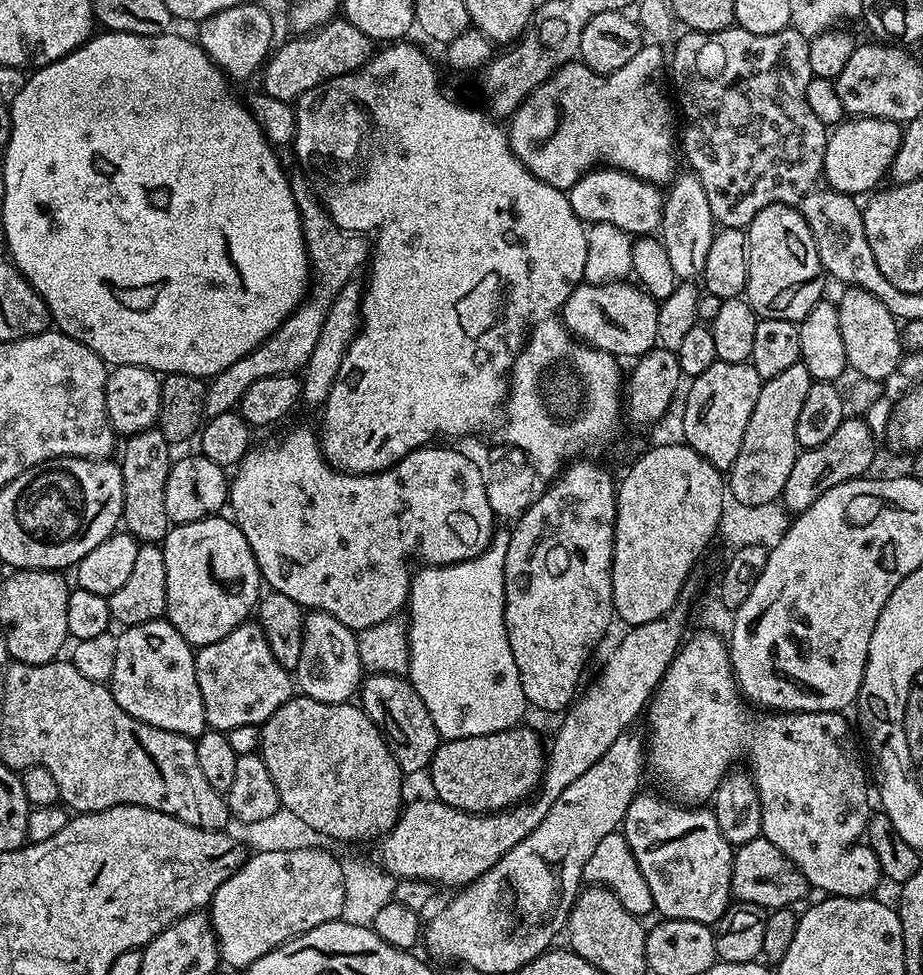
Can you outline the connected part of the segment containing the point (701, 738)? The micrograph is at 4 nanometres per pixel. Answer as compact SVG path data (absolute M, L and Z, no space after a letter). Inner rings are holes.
M701 630L685 639L680 645L679 652L670 662L666 674L660 679L660 684L656 688L655 695L651 698L651 703L647 707L649 724L648 728L652 734L646 738L646 764L658 779L664 783L663 791L667 793L673 801L685 806L700 806L711 801L716 795L718 786L724 781L725 776L733 771L735 760L748 760L747 767L750 769L752 781L756 783L760 805L762 806L762 835L771 844L778 846L786 858L793 860L800 868L800 873L808 879L809 885L813 889L821 888L821 893L834 896L863 896L867 897L882 884L878 858L874 858L874 850L870 850L865 839L868 831L868 776L864 773L864 764L860 761L860 748L856 745L856 736L852 733L852 728L848 725L847 715L844 712L763 712L752 707L744 698L744 693L740 691L739 684L736 683L736 676L732 673L732 657L729 645L723 635L716 635L709 630Z

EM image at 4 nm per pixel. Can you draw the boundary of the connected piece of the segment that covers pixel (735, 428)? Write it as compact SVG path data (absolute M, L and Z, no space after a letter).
M716 360L706 374L689 383L692 385L684 400L683 439L715 468L727 470L734 458L738 458L738 450L742 450L742 434L746 434L746 422L750 422L754 402L758 402L761 383L758 370L754 370L751 363L735 364L721 360Z

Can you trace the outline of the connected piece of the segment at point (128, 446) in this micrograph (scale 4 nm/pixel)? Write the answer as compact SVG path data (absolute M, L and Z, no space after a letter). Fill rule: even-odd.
M153 426L123 441L118 456L124 495L123 531L129 532L141 544L160 544L168 533L170 521L166 514L166 478L174 463L170 441Z

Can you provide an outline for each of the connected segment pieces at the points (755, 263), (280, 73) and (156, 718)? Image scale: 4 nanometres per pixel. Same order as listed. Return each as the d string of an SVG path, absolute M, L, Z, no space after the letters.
M771 204L766 210L758 210L746 231L750 254L746 299L757 317L804 320L825 295L826 281L810 226L798 210L785 204Z
M343 18L332 19L324 27L320 27L307 34L297 35L292 39L296 40L286 41L281 48L279 45L269 55L262 68L262 76L264 72L262 91L266 96L271 97L276 102L279 102L279 100L294 102L302 94L306 94L306 90L314 90L314 86L324 84L328 80L333 80L335 76L344 76L348 72L357 72L374 52L374 41L366 34L362 34L362 30L358 30L358 26L354 26L350 21Z
M167 618L151 620L133 628L124 628L116 636L118 654L114 657L114 674L110 687L118 706L126 710L138 722L146 722L155 728L177 732L183 736L198 737L208 728L206 722L206 706L202 706L202 690L198 690L198 678L194 674L196 652L192 645L174 630Z

